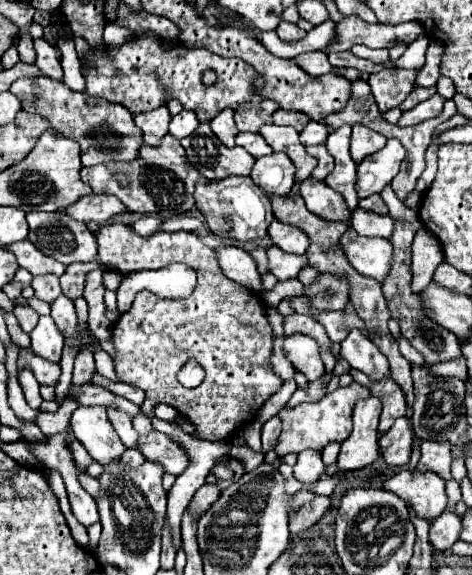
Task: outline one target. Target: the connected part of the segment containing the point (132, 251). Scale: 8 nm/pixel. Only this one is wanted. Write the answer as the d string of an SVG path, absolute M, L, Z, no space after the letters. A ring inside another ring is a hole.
M125 223L105 225L95 233L99 245L99 261L107 269L115 269L121 275L129 275L141 269L161 269L165 263L185 263L197 269L197 287L187 299L159 299L149 291L137 293L131 309L119 317L113 325L113 343L117 349L115 369L123 383L135 385L145 391L143 413L153 415L153 407L167 403L175 407L187 421L191 421L201 439L219 441L229 437L235 429L247 425L255 419L261 405L281 389L283 381L271 367L273 355L273 329L265 315L265 305L257 295L253 295L245 285L231 281L223 275L215 249L207 247L197 233L187 231L157 231L149 237L137 235ZM187 361L197 361L205 369L205 379L197 389L185 389L177 381L177 373Z

